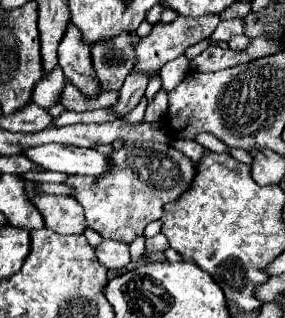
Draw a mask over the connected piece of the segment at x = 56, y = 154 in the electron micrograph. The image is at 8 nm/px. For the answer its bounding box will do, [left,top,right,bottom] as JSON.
[24,144,108,176]

